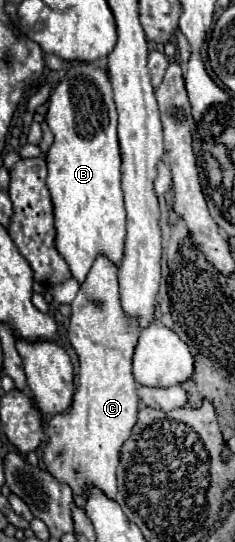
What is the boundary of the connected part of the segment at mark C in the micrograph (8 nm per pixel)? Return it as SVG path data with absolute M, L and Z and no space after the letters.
M100 256L86 278L86 282L80 286L78 296L74 298L72 306L72 318L68 328L70 344L74 346L78 360L80 360L80 374L78 374L78 388L74 392L74 402L70 406L68 414L58 414L48 420L46 426L46 442L44 442L44 466L46 470L56 476L62 484L68 484L74 494L74 504L84 510L84 488L100 488L110 500L116 500L116 468L120 460L120 448L124 440L128 440L136 416L138 416L138 402L136 396L136 380L132 376L132 356L136 348L136 340L140 336L140 330L136 324L130 324L124 318L124 312L120 308L120 296L118 296L118 272L112 266L112 262L104 256Z

